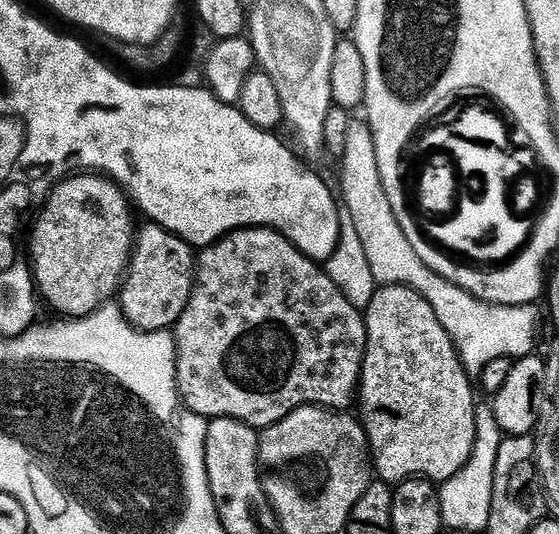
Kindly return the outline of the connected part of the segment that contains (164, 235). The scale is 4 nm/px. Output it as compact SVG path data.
M154 223L144 226L138 230L131 264L121 286L121 308L135 328L144 333L162 333L179 322L195 290L197 253L176 233Z

